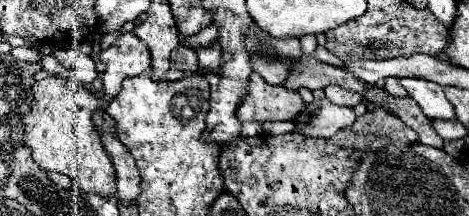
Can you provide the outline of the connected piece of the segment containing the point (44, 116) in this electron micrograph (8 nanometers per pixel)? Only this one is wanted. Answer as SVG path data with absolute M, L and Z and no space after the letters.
M49 76L45 80L39 80L33 84L33 102L31 112L23 116L23 146L27 146L33 154L33 160L43 170L55 170L73 180L75 190L85 194L97 194L101 198L113 198L115 196L115 168L109 160L109 154L105 152L99 134L93 126L93 112L97 108L99 100L93 92L87 92L85 86L77 86L65 78Z

